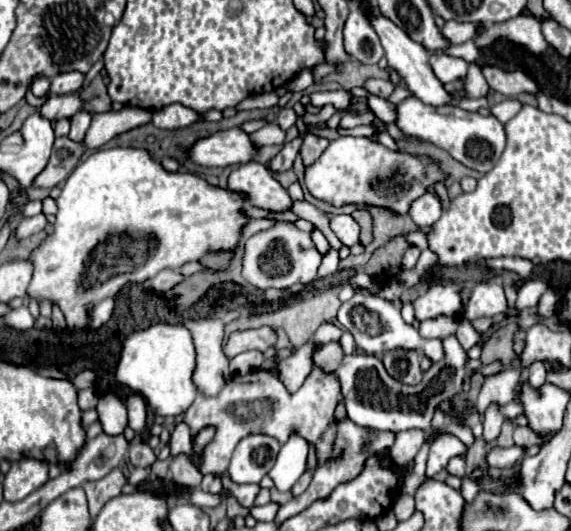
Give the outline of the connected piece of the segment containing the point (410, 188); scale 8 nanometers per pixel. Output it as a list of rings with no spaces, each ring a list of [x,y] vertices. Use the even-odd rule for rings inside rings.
[[[340,137],[330,141],[326,151],[308,167],[304,167],[306,189],[320,201],[330,205],[382,205],[396,213],[406,213],[410,203],[420,197],[434,181],[444,175],[432,159],[414,157],[402,151],[390,151],[368,137]]]

